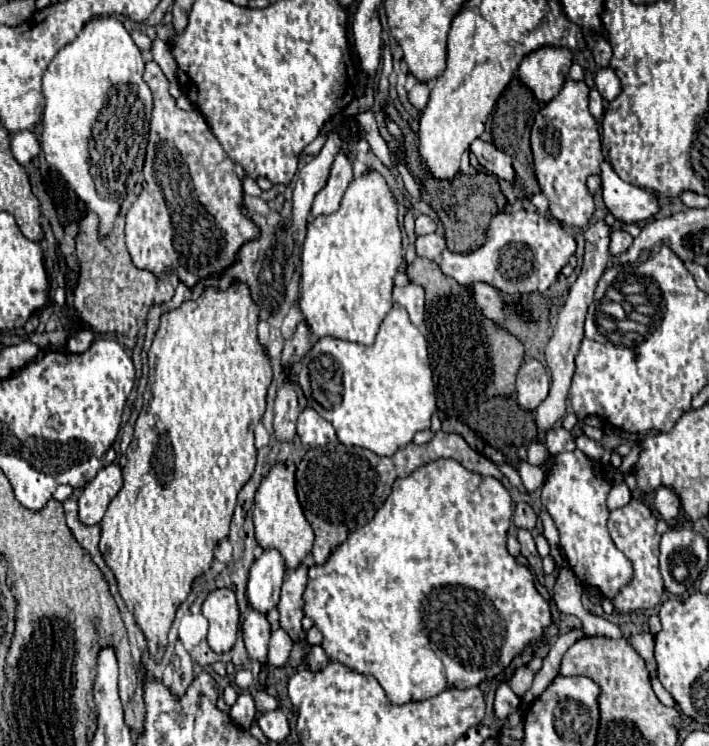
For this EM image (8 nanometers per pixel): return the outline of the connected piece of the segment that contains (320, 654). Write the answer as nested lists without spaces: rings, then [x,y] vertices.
[[[320,645],[312,646],[310,656],[308,656],[308,668],[310,668],[312,672],[317,672],[322,670],[328,662],[330,662],[330,660],[328,660],[328,656],[324,654],[324,650],[320,648]]]

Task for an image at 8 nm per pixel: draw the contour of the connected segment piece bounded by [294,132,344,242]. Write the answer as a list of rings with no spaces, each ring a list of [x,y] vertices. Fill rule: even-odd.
[[[336,132],[326,134],[326,144],[320,150],[318,156],[314,156],[298,174],[296,188],[294,188],[294,228],[296,228],[296,242],[304,240],[306,234],[306,220],[312,208],[314,196],[324,188],[330,166],[334,162],[334,156],[344,148],[344,138]]]

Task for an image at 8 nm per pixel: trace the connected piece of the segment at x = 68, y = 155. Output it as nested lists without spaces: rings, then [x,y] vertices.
[[[116,16],[94,18],[50,62],[42,92],[46,110],[40,128],[40,148],[78,194],[98,214],[98,238],[110,236],[122,200],[142,176],[152,92],[142,78],[144,58]]]

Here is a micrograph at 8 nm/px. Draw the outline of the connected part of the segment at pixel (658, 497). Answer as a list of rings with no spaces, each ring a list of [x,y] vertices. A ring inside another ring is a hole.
[[[658,488],[656,494],[654,494],[654,504],[656,504],[656,510],[660,512],[660,516],[668,524],[676,522],[678,514],[680,514],[680,500],[678,500],[678,496],[672,490]]]

